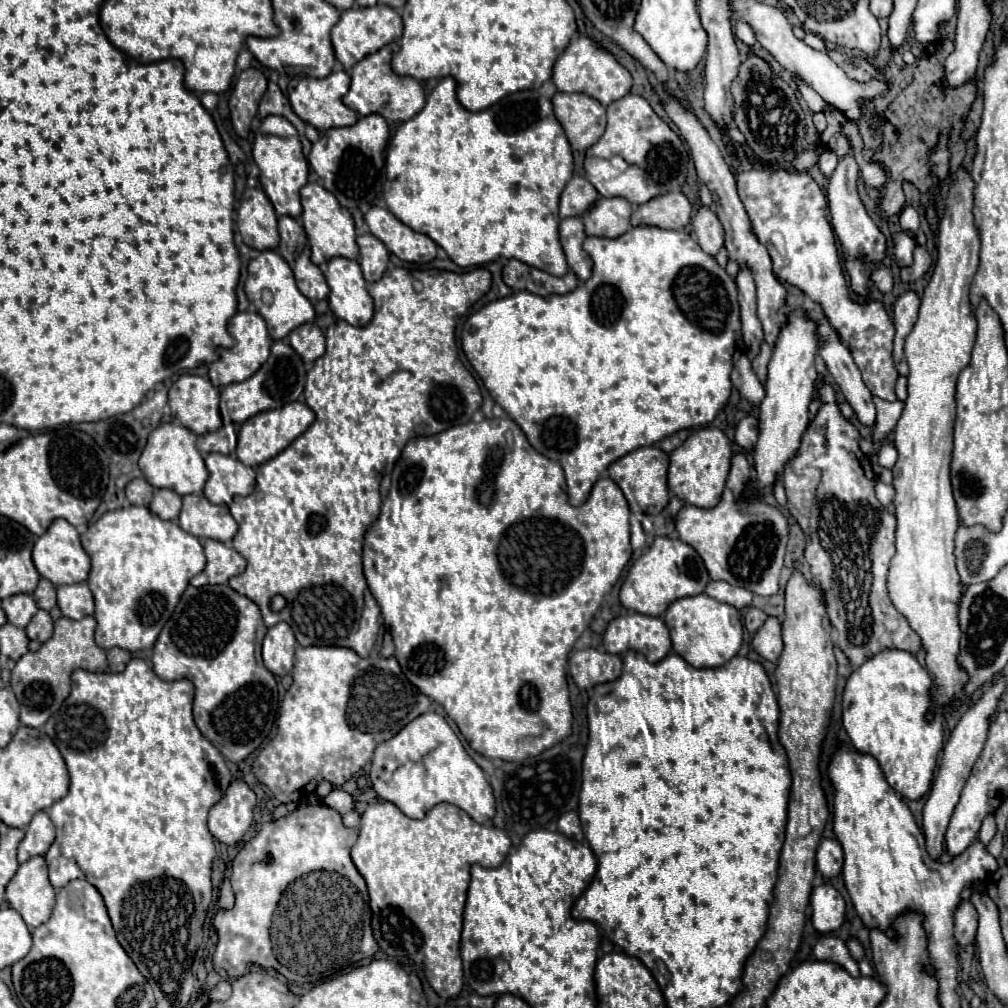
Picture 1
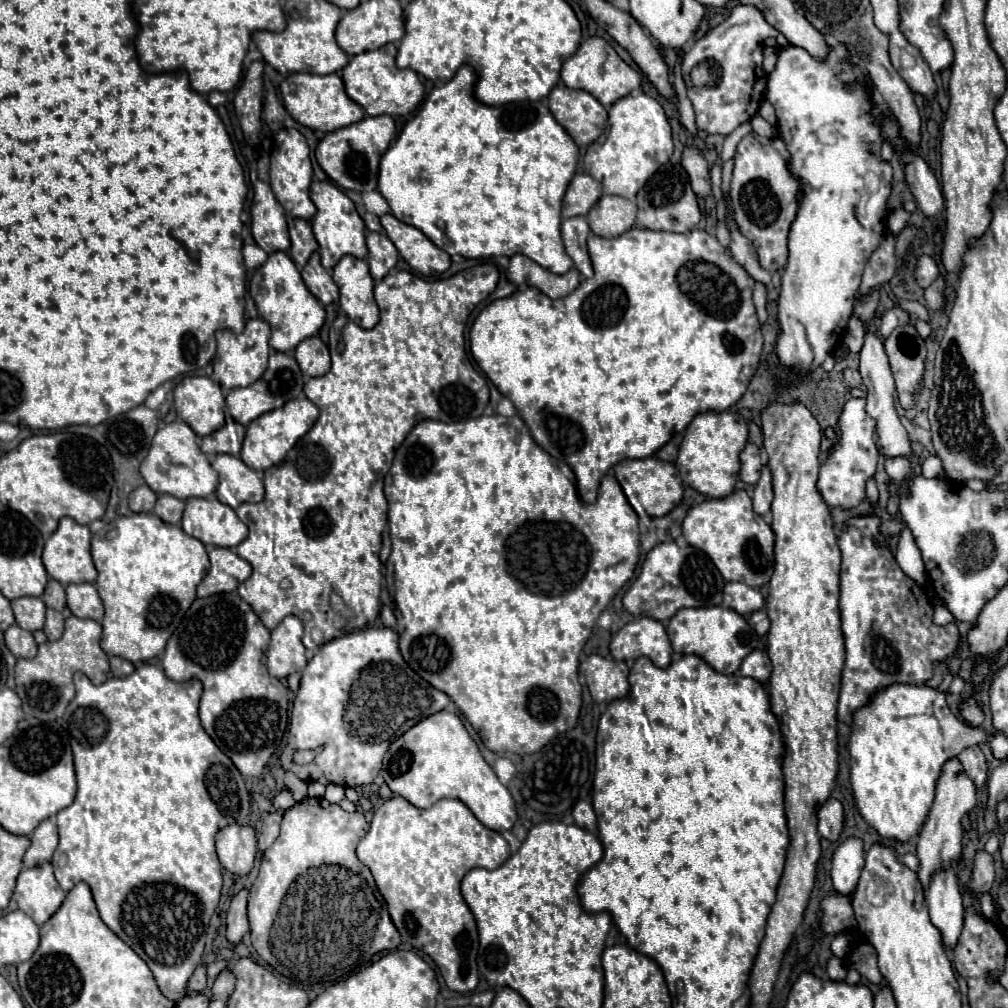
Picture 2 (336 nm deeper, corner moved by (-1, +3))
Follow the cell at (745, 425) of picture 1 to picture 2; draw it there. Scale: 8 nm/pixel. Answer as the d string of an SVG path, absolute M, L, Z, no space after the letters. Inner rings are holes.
M747 444L745 450L741 452L741 472L739 472L739 478L745 482L745 484L751 484L755 486L759 476L761 476L761 454L759 454L759 448L753 446L753 444Z

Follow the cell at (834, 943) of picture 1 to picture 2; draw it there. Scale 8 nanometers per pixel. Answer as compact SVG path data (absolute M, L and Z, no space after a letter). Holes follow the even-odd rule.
M831 958L831 960L829 960L829 964L827 964L827 974L829 974L829 978L831 978L831 980L841 982L841 980L845 980L847 968L843 966L843 962L841 962L839 958Z

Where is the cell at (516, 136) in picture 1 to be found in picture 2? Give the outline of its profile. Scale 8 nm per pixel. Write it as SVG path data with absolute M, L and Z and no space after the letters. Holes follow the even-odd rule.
M461 66L457 74L445 82L439 88L433 88L427 100L423 102L421 110L415 114L411 122L405 124L393 146L383 154L381 164L379 164L379 192L391 206L391 214L415 228L419 228L435 246L445 250L447 254L461 254L463 258L491 258L491 256L513 256L513 254L523 254L543 268L547 268L553 274L565 274L573 264L571 258L567 256L563 242L561 242L561 202L565 196L565 190L575 174L577 160L579 160L579 148L573 142L573 138L567 134L567 130L553 118L551 110L543 102L519 102L517 108L499 108L499 106L487 106L481 104L475 94L475 82L477 74L471 66Z

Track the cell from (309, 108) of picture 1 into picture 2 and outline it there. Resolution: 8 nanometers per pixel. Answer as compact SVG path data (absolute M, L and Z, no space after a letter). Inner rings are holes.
M307 72L291 74L289 78L285 78L281 82L281 98L283 98L283 104L285 104L287 112L299 124L303 124L311 130L331 132L331 130L355 124L365 116L363 108L347 96L343 80L337 74L327 74L327 76L307 74Z

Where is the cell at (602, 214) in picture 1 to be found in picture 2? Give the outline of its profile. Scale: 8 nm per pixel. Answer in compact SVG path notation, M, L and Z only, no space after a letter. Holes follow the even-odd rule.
M601 196L589 210L587 220L593 234L603 238L615 238L635 224L637 204L621 196Z

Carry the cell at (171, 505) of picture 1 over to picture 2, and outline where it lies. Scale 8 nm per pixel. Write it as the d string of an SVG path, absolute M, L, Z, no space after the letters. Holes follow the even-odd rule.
M161 494L161 496L157 498L157 504L155 504L155 510L153 510L153 512L155 512L161 520L177 526L177 524L181 522L183 508L185 508L185 502L183 502L183 500L179 500L179 498L175 498L175 496L169 496L169 494Z

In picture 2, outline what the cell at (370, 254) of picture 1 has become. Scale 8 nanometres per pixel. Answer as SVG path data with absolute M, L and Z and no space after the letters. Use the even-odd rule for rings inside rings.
M367 232L367 248L369 248L367 264L369 264L371 276L379 282L395 268L399 260L399 252L395 244L381 232Z

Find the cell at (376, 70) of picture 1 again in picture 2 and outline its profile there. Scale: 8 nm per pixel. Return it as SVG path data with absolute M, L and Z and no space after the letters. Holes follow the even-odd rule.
M395 44L381 46L373 52L357 54L349 60L349 64L343 68L343 84L347 94L363 106L363 110L369 116L405 116L413 112L421 100L423 100L423 84L419 82L417 74L413 70L401 70L395 66Z

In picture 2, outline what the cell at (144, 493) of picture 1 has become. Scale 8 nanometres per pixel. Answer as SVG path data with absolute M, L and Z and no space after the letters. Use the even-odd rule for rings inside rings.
M139 486L129 496L129 508L133 512L151 512L153 506L155 506L155 500L157 500L157 494L151 492L151 488Z

